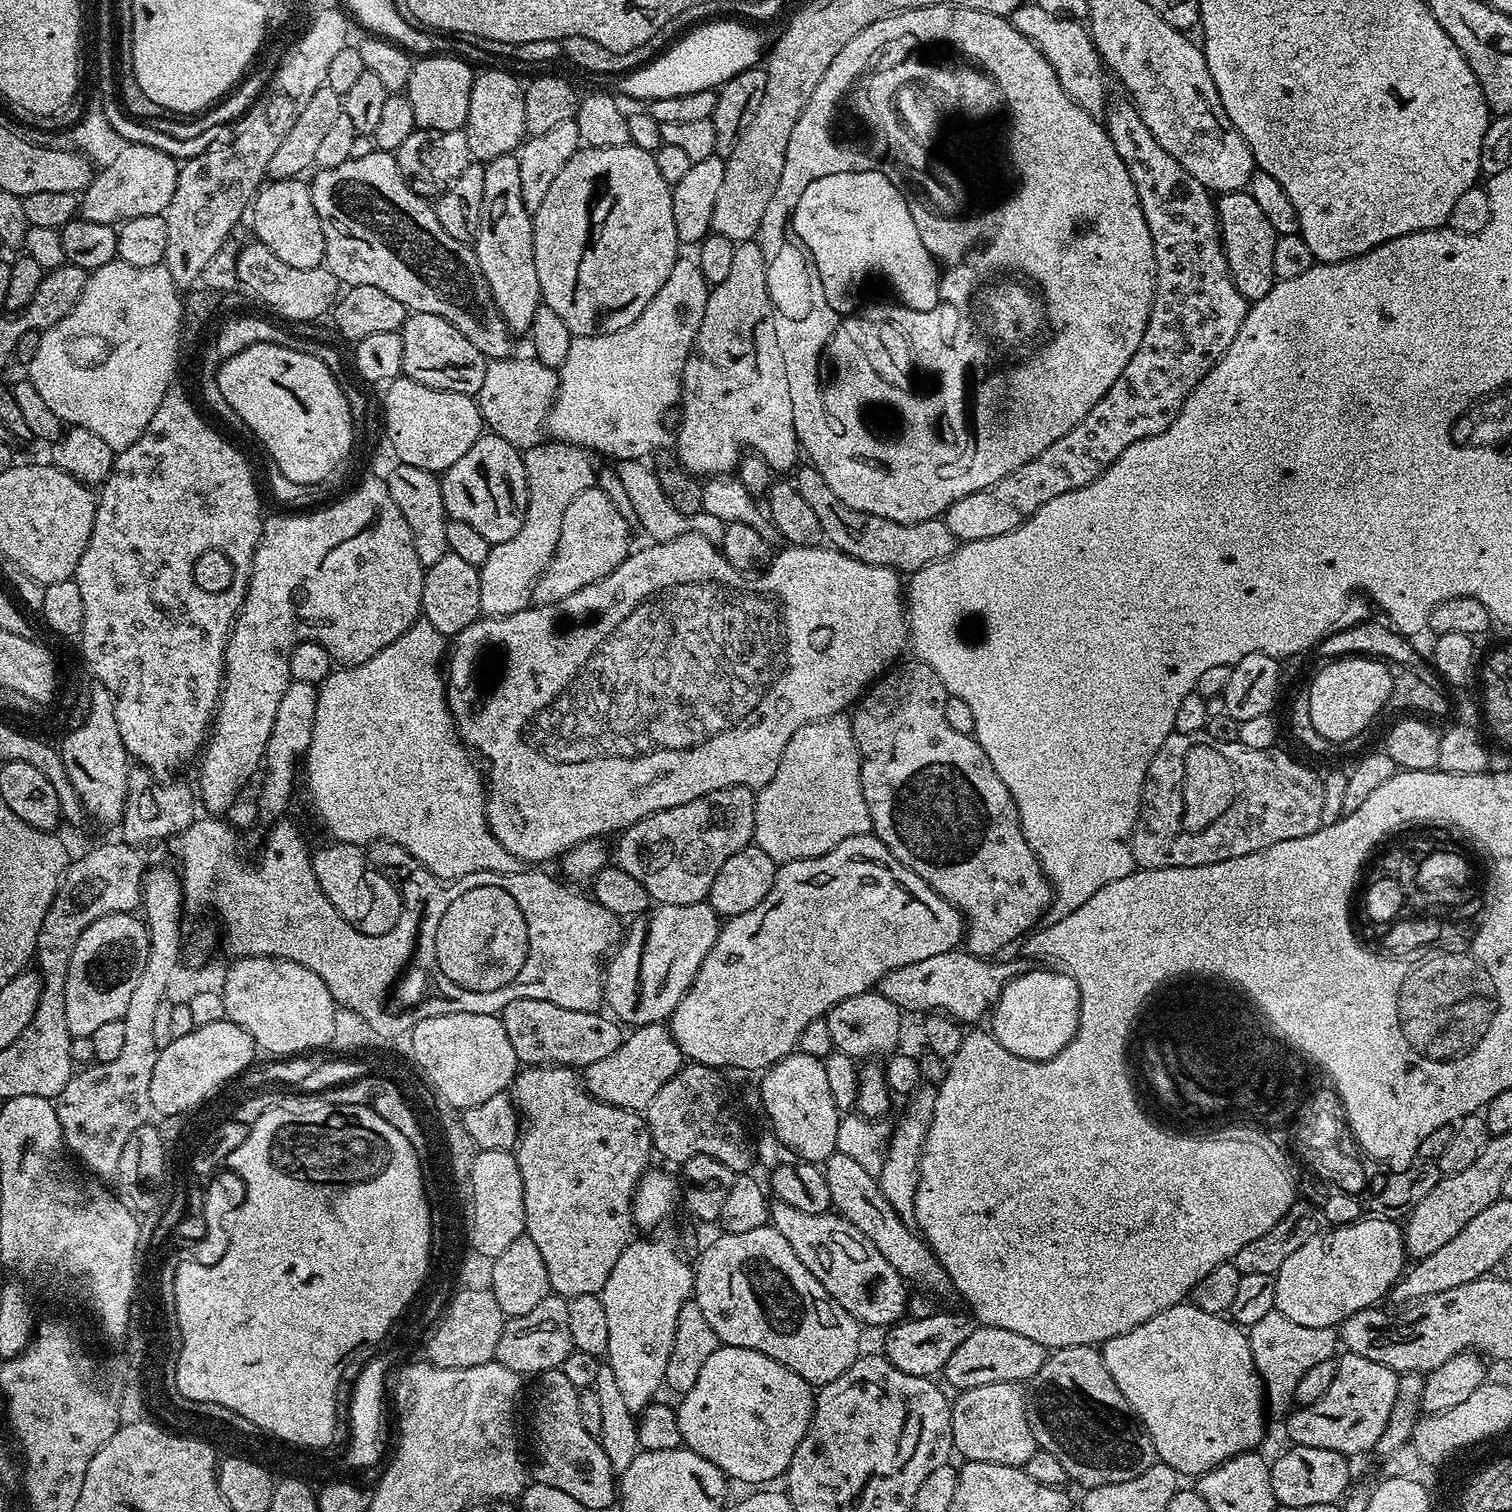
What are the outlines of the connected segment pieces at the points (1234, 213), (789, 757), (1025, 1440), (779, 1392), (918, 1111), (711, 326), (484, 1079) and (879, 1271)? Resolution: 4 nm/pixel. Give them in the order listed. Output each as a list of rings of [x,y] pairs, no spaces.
[[[1247,190],[1225,192],[1215,201],[1216,217],[1220,223],[1220,241],[1226,254],[1228,269],[1234,286],[1249,302],[1255,302],[1272,289],[1277,276],[1274,272],[1274,248],[1276,231],[1270,226],[1266,214]]]
[[[847,715],[831,716],[810,722],[786,742],[782,762],[774,778],[756,792],[754,810],[755,847],[766,850],[775,864],[818,858],[846,838],[872,832],[870,810],[862,794],[860,751],[852,736],[852,721]]]
[[[994,1382],[986,1386],[974,1386],[973,1388],[963,1389],[959,1393],[957,1400],[951,1401],[952,1406],[952,1446],[957,1453],[964,1455],[965,1461],[977,1460],[978,1462],[994,1462],[998,1466],[1014,1466],[1015,1468],[1023,1468],[1026,1462],[1030,1462],[1030,1454],[1037,1452],[1036,1439],[1030,1430],[1030,1422],[1026,1418],[1026,1392],[1020,1384],[1007,1384],[1006,1382]]]
[[[721,1346],[706,1358],[698,1382],[683,1393],[681,1400],[684,1401],[678,1404],[676,1417],[678,1430],[682,1430],[683,1447],[714,1462],[729,1481],[752,1483],[780,1480],[787,1473],[790,1458],[794,1458],[794,1450],[798,1450],[798,1442],[802,1442],[812,1421],[814,1388],[794,1374],[794,1370],[782,1366],[782,1362],[774,1362],[774,1358],[766,1358],[766,1354],[758,1350]]]
[[[921,1083],[920,1087],[907,1097],[904,1113],[891,1125],[891,1136],[885,1150],[884,1161],[878,1175],[882,1194],[886,1194],[886,1202],[894,1206],[894,1210],[903,1220],[911,1221],[914,1217],[914,1194],[916,1193],[916,1177],[920,1154],[924,1147],[924,1139],[928,1133],[930,1122],[934,1118],[934,1102],[936,1101],[935,1083]]]
[[[741,240],[735,245],[730,274],[709,291],[702,322],[684,367],[678,401],[679,407],[684,407],[684,413],[680,416],[680,433],[674,436],[674,451],[684,468],[697,478],[731,473],[739,465],[745,450],[766,458],[776,474],[791,473],[798,464],[794,410],[790,406],[786,365],[782,363],[782,350],[778,350],[778,338],[774,334],[774,312],[766,286],[765,253],[756,240]]]
[[[438,1014],[434,1018],[422,1018],[412,1028],[414,1048],[410,1055],[416,1064],[428,1075],[428,1080],[440,1091],[440,1096],[453,1109],[463,1110],[494,1098],[494,1094],[508,1092],[518,1075],[518,1061],[514,1046],[510,1046],[510,1037],[506,1035],[506,1026],[502,1026],[496,1014]]]
[[[776,1200],[769,1205],[769,1219],[823,1289],[861,1325],[888,1328],[907,1315],[910,1306],[907,1283],[879,1253],[874,1242],[843,1216],[834,1212],[806,1214]]]

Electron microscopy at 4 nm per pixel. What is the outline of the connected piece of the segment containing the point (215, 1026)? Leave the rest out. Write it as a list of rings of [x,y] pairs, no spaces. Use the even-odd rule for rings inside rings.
[[[227,1018],[197,1026],[190,1034],[173,1037],[169,1046],[159,1049],[156,1056],[150,1080],[153,1111],[163,1117],[195,1111],[196,1106],[240,1075],[255,1056],[258,1056],[258,1049],[250,1034]]]

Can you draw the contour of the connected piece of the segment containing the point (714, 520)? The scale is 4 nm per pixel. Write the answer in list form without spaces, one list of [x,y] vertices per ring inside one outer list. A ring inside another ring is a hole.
[[[620,460],[615,463],[618,482],[626,494],[626,498],[643,530],[653,543],[665,544],[686,533],[698,533],[717,546],[723,545],[727,525],[724,520],[714,514],[699,512],[696,515],[681,514],[670,503],[670,498],[662,491],[658,478],[652,468],[641,460]]]

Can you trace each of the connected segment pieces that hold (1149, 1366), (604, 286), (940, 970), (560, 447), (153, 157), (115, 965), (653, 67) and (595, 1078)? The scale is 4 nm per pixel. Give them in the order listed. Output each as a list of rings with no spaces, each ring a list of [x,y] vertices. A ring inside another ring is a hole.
[[[1190,1302],[1175,1304],[1170,1310],[1162,1310],[1162,1314],[1154,1314],[1154,1318],[1142,1322],[1142,1326],[1134,1326],[1134,1330],[1130,1330],[1126,1334],[1118,1334],[1114,1338],[1105,1340],[1102,1351],[1106,1370],[1110,1370],[1110,1378],[1114,1378],[1118,1390],[1122,1390],[1122,1398],[1126,1398],[1126,1402],[1130,1402],[1132,1413],[1140,1419],[1141,1424],[1148,1432],[1148,1436],[1154,1442],[1154,1450],[1159,1463],[1170,1466],[1181,1477],[1199,1478],[1205,1472],[1214,1470],[1230,1458],[1261,1447],[1259,1444],[1264,1440],[1264,1412],[1266,1413],[1264,1383],[1260,1381],[1260,1375],[1254,1366],[1254,1354],[1250,1354],[1250,1342],[1245,1329],[1233,1324],[1231,1319],[1206,1314],[1206,1310],[1198,1310]]]
[[[630,142],[613,148],[585,147],[572,156],[570,162],[566,162],[566,166],[562,166],[558,178],[554,178],[554,183],[550,186],[546,199],[542,201],[542,206],[538,206],[538,210],[533,215],[532,237],[534,238],[534,266],[538,270],[538,282],[543,303],[548,304],[550,310],[554,310],[554,314],[558,314],[558,318],[562,318],[562,322],[566,322],[566,326],[573,336],[610,334],[630,326],[634,322],[634,318],[638,318],[638,314],[642,314],[642,310],[646,310],[646,302],[650,302],[650,298],[654,298],[654,294],[658,294],[658,290],[662,290],[666,278],[670,278],[670,270],[674,270],[674,262],[679,253],[676,251],[681,251],[682,248],[678,234],[674,230],[671,187],[658,170],[655,155]]]
[[[967,950],[934,954],[934,958],[922,958],[922,962],[910,962],[910,966],[890,970],[890,974],[880,979],[878,990],[905,1013],[927,1014],[939,1010],[953,1020],[968,1025],[989,1015],[1008,980],[1034,968],[1033,962],[1028,960],[1000,962],[996,958],[971,956]]]
[[[555,438],[550,442],[523,449],[528,483],[526,518],[522,530],[518,530],[510,542],[492,545],[486,562],[480,567],[480,611],[485,617],[509,616],[532,604],[532,588],[554,558],[566,509],[582,490],[597,487],[593,457],[585,449]]]
[[[125,143],[118,158],[101,167],[84,189],[79,197],[79,215],[90,222],[119,226],[130,218],[142,218],[142,214],[167,213],[179,173],[180,164],[170,154],[153,146]]]
[[[119,912],[98,918],[98,922],[90,922],[86,930],[78,938],[74,946],[74,954],[70,954],[70,966],[66,974],[66,1026],[74,1036],[91,1036],[105,1022],[123,1020],[126,1005],[130,1002],[130,993],[138,986],[138,977],[146,970],[146,958],[150,954],[150,934],[148,925],[139,915],[131,912]]]
[[[734,20],[707,21],[697,25],[655,59],[625,73],[619,79],[620,90],[630,98],[651,102],[697,90],[717,89],[742,70],[755,67],[763,59],[768,41],[760,31],[755,25]]]
[[[642,1024],[627,1033],[624,1045],[614,1050],[614,1054],[583,1069],[582,1079],[590,1095],[610,1106],[646,1110],[650,1102],[654,1102],[658,1090],[662,1090],[662,1086],[666,1086],[666,1082],[670,1082],[670,1078],[674,1078],[685,1063],[686,1057],[678,1042],[674,1042],[671,1027]]]

